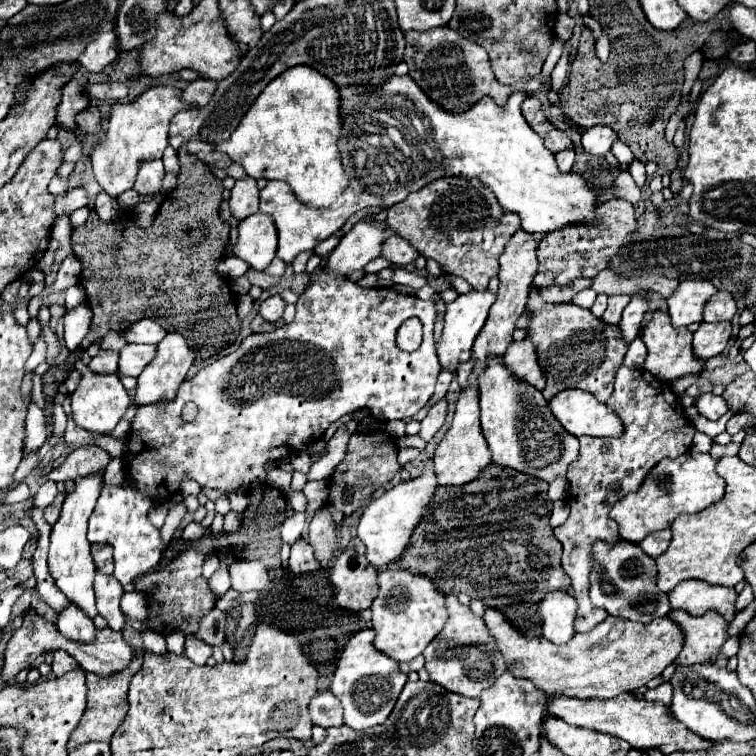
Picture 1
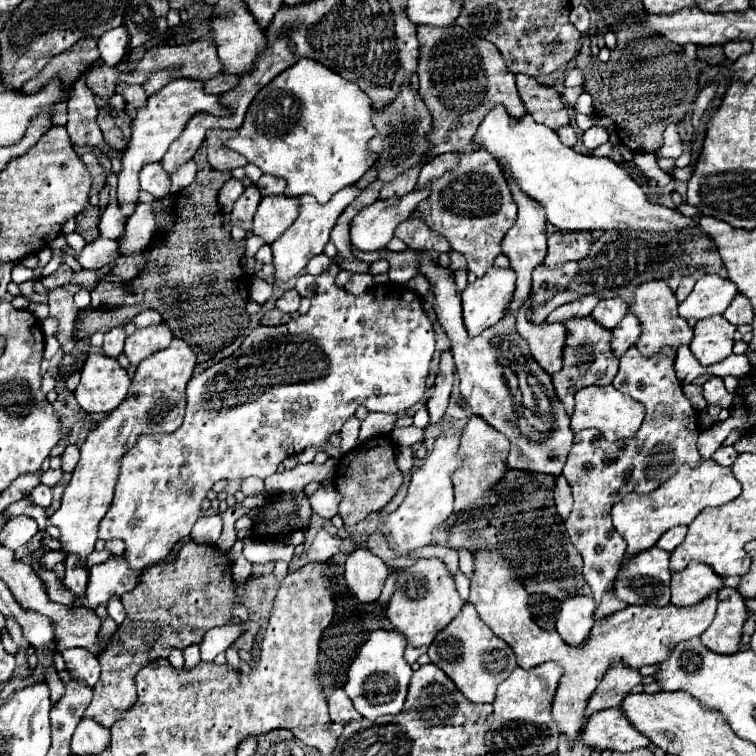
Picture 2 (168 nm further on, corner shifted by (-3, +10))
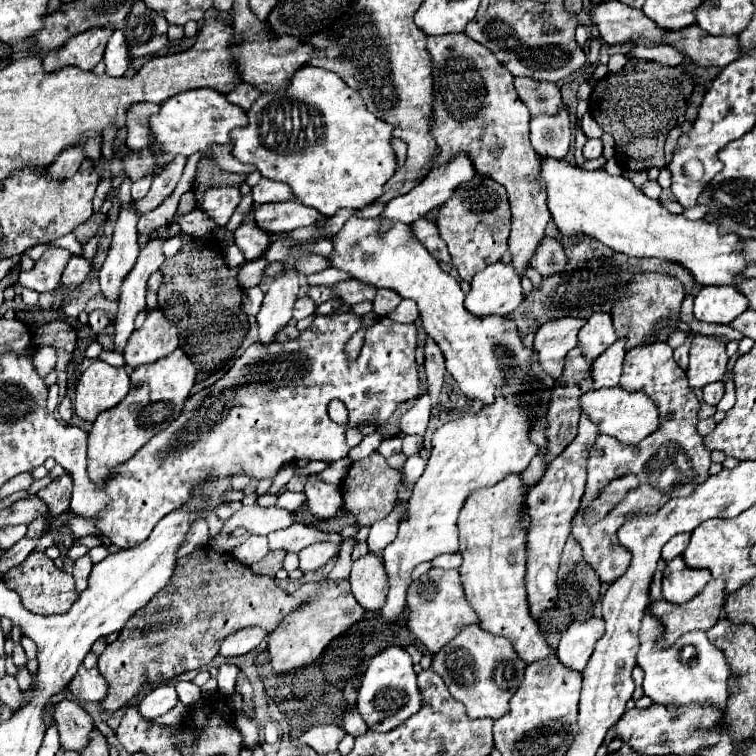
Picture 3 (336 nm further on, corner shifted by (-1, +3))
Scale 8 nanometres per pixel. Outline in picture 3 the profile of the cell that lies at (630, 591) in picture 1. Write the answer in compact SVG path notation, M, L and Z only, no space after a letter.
M659 560L657 564L657 572L651 580L651 586L649 586L649 602L655 602L661 598L661 578L663 578L663 570L665 570L665 560Z

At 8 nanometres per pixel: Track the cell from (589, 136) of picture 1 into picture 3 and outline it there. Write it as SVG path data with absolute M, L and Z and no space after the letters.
M591 138L591 140L587 140L585 146L583 146L583 156L585 156L587 160L599 158L601 152L603 152L603 146L601 146L601 140L599 140L599 138Z

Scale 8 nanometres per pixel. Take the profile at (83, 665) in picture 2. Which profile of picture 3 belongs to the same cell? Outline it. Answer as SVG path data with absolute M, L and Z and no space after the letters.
M83 664L79 666L77 674L73 676L73 680L69 682L69 692L77 698L77 700L91 700L91 702L99 702L105 698L107 694L107 682L103 680L103 676L99 674L97 668L87 670Z

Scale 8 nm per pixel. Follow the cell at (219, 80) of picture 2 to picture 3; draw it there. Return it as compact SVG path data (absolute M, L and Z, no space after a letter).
M241 82L241 84L237 84L231 92L227 92L227 94L225 94L225 98L227 98L229 102L233 102L233 104L241 106L243 110L249 110L249 108L251 108L251 104L253 104L253 100L257 100L257 96L259 96L259 94L261 94L261 92L259 92L257 88L253 88L251 84Z

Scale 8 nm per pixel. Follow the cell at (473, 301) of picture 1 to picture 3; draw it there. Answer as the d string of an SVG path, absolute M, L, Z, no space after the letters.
M491 264L487 266L483 272L475 274L475 278L471 280L471 292L465 296L465 308L477 316L507 316L511 314L519 304L523 302L523 290L521 290L521 278L515 274L513 264Z

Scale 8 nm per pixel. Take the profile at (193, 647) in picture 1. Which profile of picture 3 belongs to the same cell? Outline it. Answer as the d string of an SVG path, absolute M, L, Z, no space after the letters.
M243 628L243 630L227 636L225 640L221 640L219 654L221 656L241 656L241 654L247 654L247 652L255 650L263 642L265 636L267 636L267 632L261 630L261 628Z

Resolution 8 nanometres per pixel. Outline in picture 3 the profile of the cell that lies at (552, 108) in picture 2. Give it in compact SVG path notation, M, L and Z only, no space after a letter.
M515 78L515 90L521 102L527 104L531 116L539 116L539 114L553 116L561 108L561 92L551 82Z

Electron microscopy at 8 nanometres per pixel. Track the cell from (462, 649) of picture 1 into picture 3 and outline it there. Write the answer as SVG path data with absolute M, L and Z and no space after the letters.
M469 624L433 656L431 668L445 680L451 696L467 708L471 718L497 720L509 710L509 696L521 684L525 662L517 656L509 640L489 634L477 624Z

